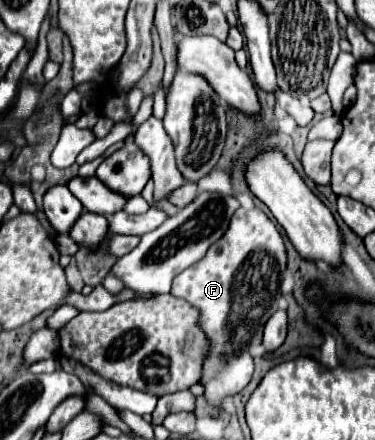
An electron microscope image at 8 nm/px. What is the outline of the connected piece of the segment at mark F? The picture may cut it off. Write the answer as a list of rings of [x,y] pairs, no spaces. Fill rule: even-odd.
[[[239,208],[225,236],[221,236],[197,264],[185,268],[173,280],[171,294],[185,298],[197,308],[197,326],[209,340],[199,382],[205,388],[203,396],[209,406],[221,410],[225,398],[233,398],[239,392],[237,384],[251,380],[253,356],[249,354],[249,342],[253,336],[263,336],[265,322],[279,308],[281,272],[285,264],[285,246],[275,224],[259,208]]]

